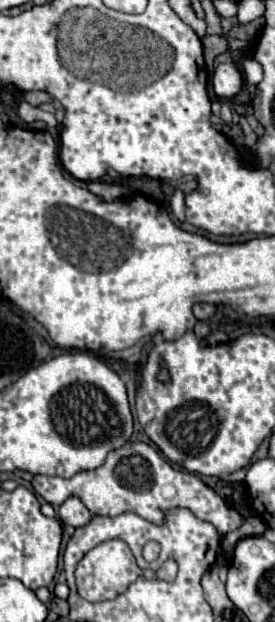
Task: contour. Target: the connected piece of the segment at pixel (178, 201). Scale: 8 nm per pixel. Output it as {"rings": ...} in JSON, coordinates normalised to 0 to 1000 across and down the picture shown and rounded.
{"rings":[[[640,304],[640,307],[618,314],[618,320],[611,320],[618,336],[625,336],[633,346],[647,349],[647,355],[669,355],[669,320],[676,320],[676,314],[669,314],[669,307],[655,307],[655,304]]]}

